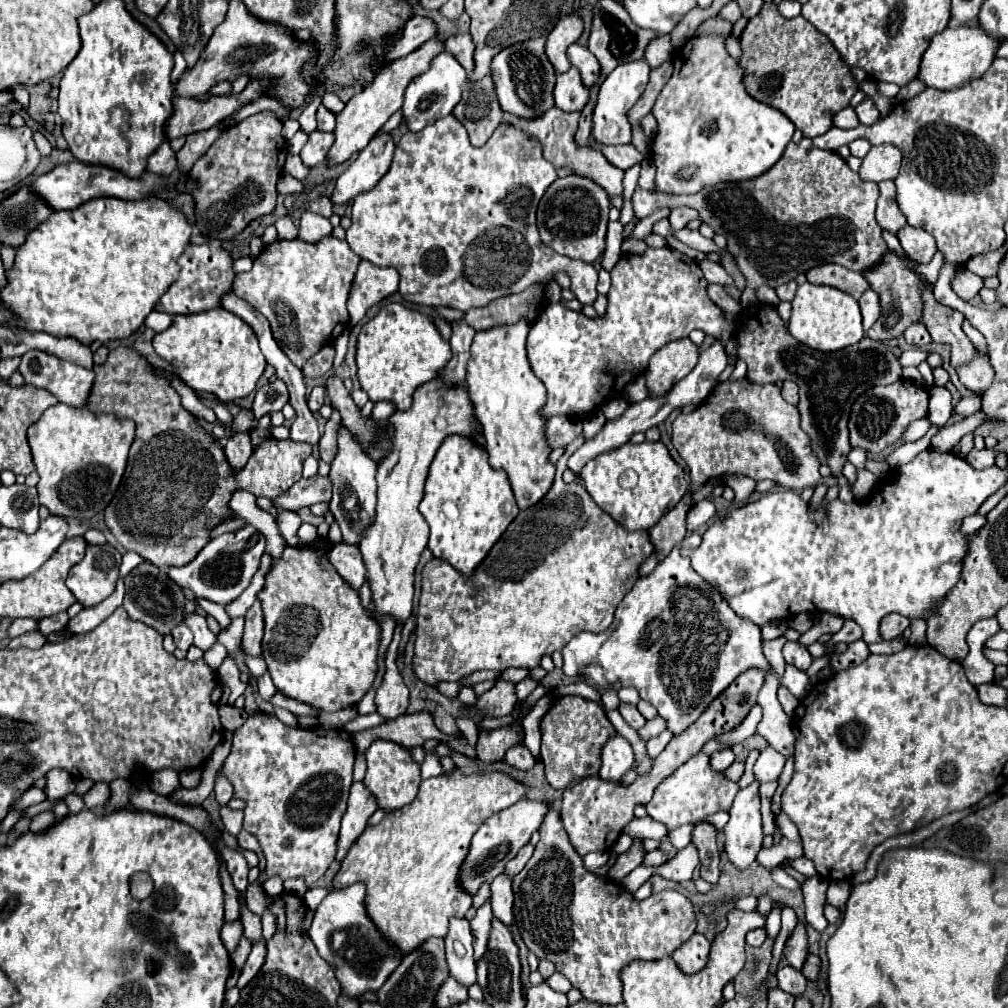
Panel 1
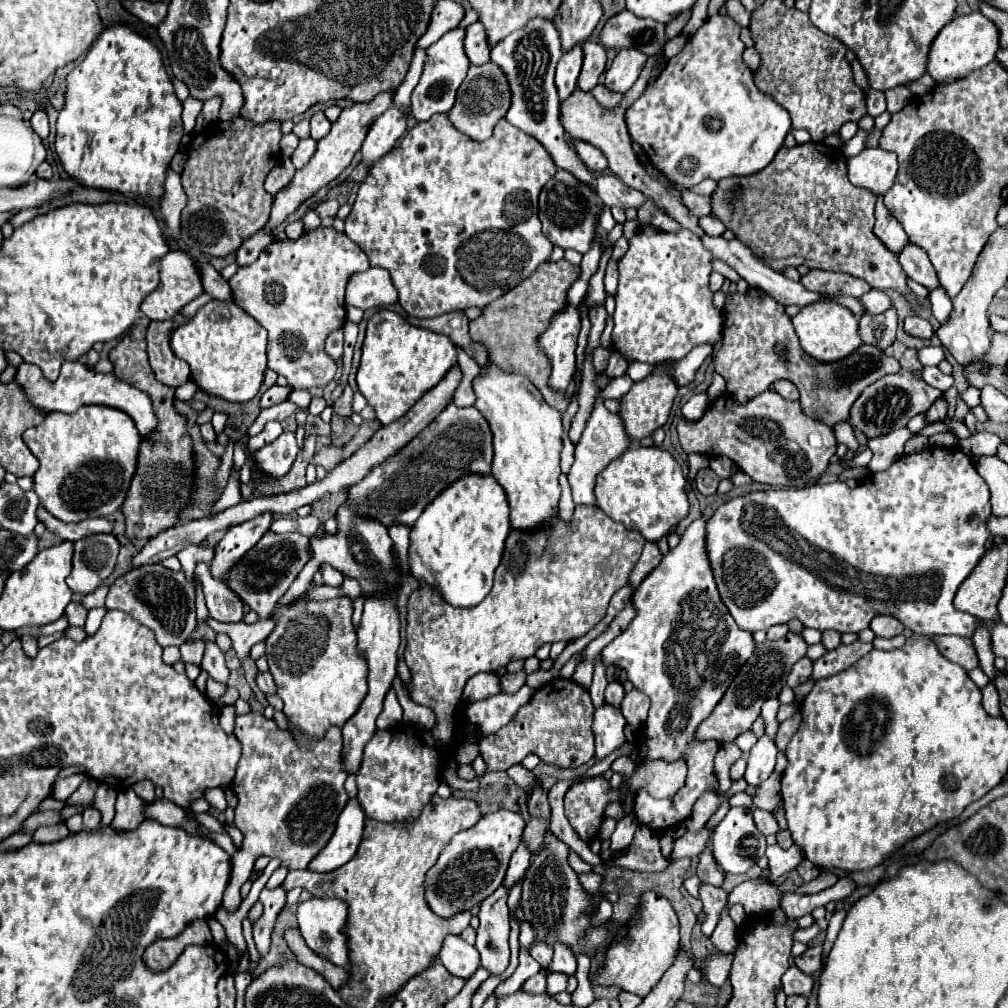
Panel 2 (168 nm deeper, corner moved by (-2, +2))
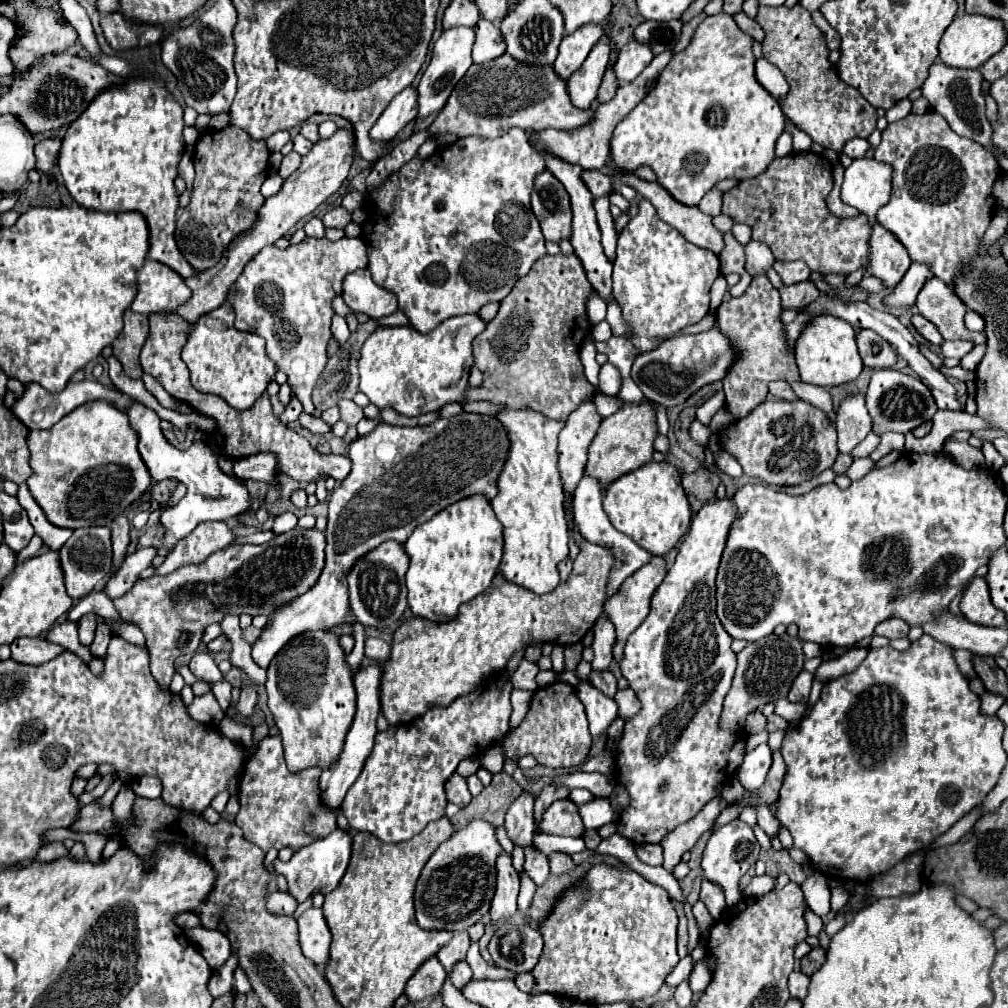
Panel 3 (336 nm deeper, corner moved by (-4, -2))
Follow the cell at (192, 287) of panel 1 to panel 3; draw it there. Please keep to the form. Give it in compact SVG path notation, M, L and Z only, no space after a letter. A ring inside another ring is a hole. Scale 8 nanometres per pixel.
M146 260L138 270L138 296L130 306L138 314L170 312L190 300L190 288L172 268Z

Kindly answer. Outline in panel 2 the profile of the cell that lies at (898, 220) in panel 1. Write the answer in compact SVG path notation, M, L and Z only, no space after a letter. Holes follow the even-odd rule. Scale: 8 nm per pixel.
M882 196L876 200L876 224L874 234L880 238L880 242L894 254L900 254L902 248L908 244L908 236L904 234L904 228L896 222L896 218L884 208Z

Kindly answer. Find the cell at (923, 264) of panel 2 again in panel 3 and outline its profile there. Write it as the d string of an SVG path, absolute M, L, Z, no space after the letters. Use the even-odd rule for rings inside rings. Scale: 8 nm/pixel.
M936 276L930 278L922 292L918 294L916 306L924 318L928 318L942 334L944 340L958 340L958 338L970 338L976 344L982 344L986 338L980 332L970 332L964 326L964 314L966 306L962 300L954 294L954 290L938 280Z

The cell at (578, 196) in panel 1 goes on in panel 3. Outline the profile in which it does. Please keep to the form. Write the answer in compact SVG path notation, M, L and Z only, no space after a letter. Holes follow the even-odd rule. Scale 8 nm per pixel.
M542 172L536 178L532 192L532 210L542 226L542 234L550 242L570 240L572 208L570 196L562 182L552 172Z

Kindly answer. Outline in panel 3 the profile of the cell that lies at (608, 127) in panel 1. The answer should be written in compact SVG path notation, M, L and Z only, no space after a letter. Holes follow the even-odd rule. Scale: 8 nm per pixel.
M628 42L620 54L618 60L614 64L614 74L618 78L620 84L634 80L650 62L652 62L654 54L650 52L648 46L644 44L636 44L636 42Z

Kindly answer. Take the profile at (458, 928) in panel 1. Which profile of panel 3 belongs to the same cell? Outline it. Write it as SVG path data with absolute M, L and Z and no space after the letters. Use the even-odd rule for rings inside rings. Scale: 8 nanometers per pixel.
M460 960L454 968L452 968L452 972L450 972L450 980L452 980L452 984L460 990L460 988L464 988L464 984L468 984L470 980L472 980L472 968L470 968L470 964L466 962L466 960Z

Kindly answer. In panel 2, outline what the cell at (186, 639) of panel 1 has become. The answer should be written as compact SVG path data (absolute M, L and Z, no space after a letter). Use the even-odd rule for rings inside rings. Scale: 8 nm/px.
M196 640L196 642L184 642L180 646L180 652L182 652L182 660L186 664L196 664L200 666L202 664L202 656L204 656L204 642L202 640Z

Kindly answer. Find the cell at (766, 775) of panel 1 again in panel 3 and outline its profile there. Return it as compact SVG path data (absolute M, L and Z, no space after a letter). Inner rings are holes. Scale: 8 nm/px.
M760 744L756 746L752 752L748 752L744 756L744 762L738 768L738 780L740 784L748 790L754 792L758 788L762 788L766 774L772 766L772 752L768 744Z

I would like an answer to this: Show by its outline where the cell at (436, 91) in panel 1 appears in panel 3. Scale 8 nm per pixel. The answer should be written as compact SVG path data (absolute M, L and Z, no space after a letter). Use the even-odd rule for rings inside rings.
M450 28L444 30L442 36L434 42L432 48L432 60L418 84L418 118L426 118L430 114L438 114L444 106L446 100L450 98L450 92L458 84L458 80L466 74L466 70L472 66L472 44L474 44L474 30L472 28Z

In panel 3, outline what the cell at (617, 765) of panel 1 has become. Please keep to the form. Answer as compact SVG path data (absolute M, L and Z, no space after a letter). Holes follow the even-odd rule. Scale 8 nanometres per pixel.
M582 684L576 690L578 690L578 698L586 706L586 716L588 716L592 738L606 736L610 724L618 718L618 704L590 684Z

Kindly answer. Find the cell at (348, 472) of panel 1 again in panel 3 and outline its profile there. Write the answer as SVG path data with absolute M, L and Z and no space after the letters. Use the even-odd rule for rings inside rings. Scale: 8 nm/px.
M394 540L382 542L378 548L374 548L374 552L362 556L362 560L354 564L346 582L350 590L350 608L360 624L384 628L396 624L402 618L408 606L406 580L404 580L406 568L408 568L408 556L404 552L404 546L394 544Z

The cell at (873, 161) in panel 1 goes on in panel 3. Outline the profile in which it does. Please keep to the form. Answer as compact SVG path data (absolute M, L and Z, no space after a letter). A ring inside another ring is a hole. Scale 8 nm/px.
M854 160L844 170L840 198L870 216L870 224L876 220L876 212L888 202L892 190L892 168L878 160Z

